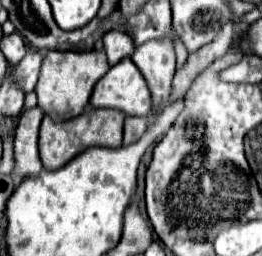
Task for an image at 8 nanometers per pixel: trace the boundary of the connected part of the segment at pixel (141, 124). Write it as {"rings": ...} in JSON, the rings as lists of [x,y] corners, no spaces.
{"rings":[[[127,117],[125,129],[123,129],[123,145],[131,145],[141,139],[141,135],[147,131],[147,119],[145,117]]]}

